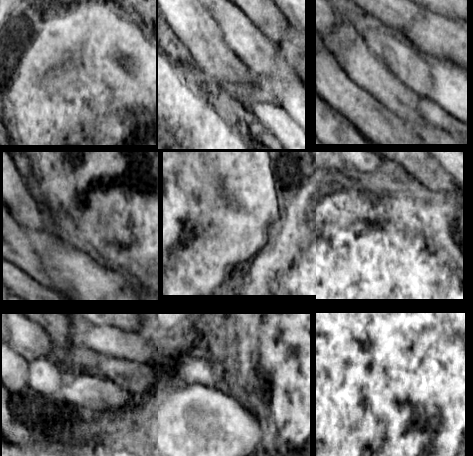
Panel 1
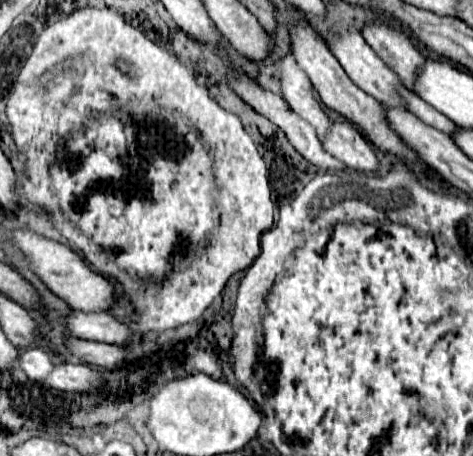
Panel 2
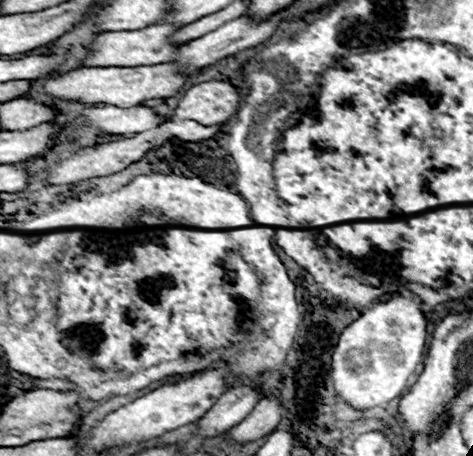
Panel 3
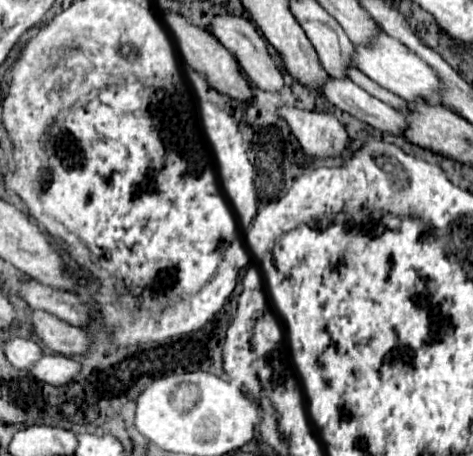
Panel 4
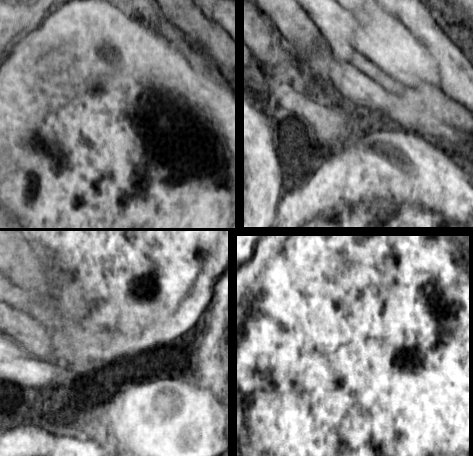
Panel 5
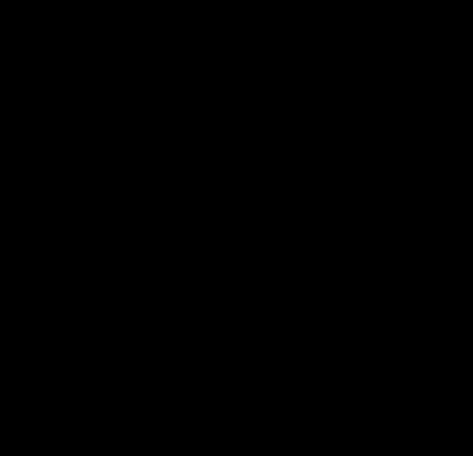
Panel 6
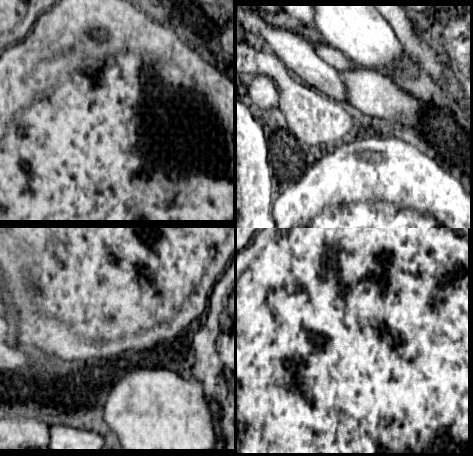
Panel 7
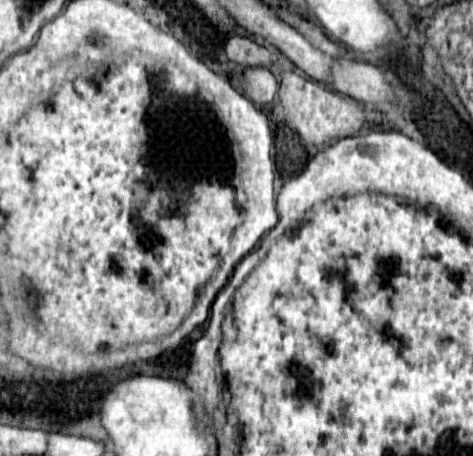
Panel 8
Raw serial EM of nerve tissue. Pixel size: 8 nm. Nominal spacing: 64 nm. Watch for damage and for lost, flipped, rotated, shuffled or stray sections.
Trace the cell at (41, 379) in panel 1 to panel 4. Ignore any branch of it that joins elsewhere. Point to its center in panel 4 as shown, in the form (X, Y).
(23, 353)

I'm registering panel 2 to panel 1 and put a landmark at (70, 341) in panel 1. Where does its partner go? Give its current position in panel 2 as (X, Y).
(68, 331)

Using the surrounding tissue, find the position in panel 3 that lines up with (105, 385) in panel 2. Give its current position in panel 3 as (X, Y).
(307, 416)

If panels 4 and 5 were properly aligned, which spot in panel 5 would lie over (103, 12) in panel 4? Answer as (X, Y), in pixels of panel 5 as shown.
(88, 18)

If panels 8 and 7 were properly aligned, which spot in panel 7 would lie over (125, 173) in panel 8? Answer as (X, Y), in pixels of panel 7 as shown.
(121, 164)

